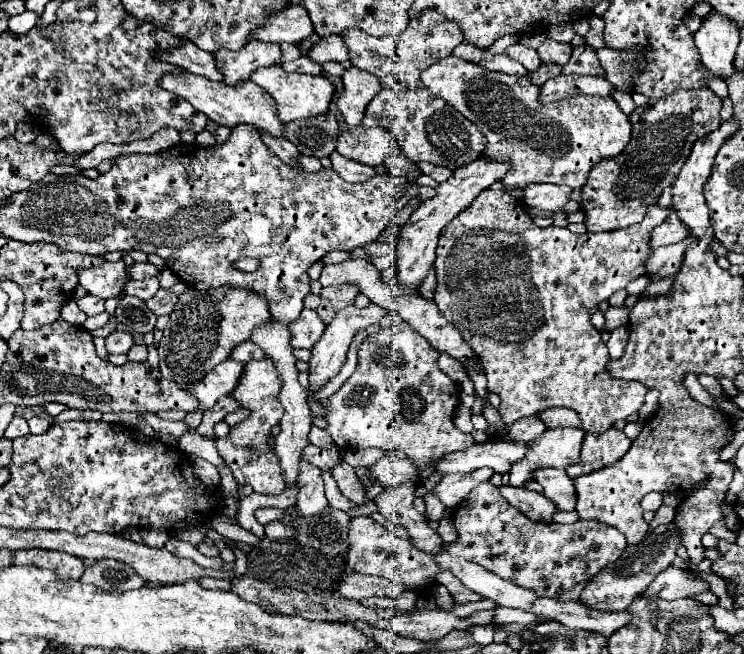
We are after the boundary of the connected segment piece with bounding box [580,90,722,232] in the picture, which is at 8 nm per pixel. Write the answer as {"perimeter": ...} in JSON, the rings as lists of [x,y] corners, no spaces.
{"perimeter":[[[682,90],[638,106],[630,114],[630,144],[616,158],[600,160],[600,164],[596,164],[596,168],[588,174],[588,182],[582,188],[580,210],[586,214],[586,230],[612,232],[640,222],[648,206],[658,202],[662,190],[674,184],[688,160],[692,144],[722,124],[720,108],[722,98],[718,98],[712,90]]]}

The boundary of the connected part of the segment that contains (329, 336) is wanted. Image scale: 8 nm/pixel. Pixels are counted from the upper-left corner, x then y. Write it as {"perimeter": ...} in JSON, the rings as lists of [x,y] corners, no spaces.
{"perimeter":[[[370,304],[370,306],[362,308],[362,310],[358,310],[356,306],[348,306],[348,308],[344,308],[344,310],[340,310],[340,312],[336,314],[336,318],[326,326],[322,338],[312,346],[312,350],[310,350],[310,352],[312,352],[312,358],[310,358],[310,362],[308,362],[308,366],[310,366],[310,386],[308,386],[310,396],[308,396],[308,406],[310,406],[314,418],[318,418],[318,416],[324,418],[324,416],[328,414],[328,408],[326,408],[320,400],[314,400],[314,394],[316,394],[318,390],[322,390],[324,384],[326,384],[330,378],[334,378],[334,376],[340,372],[340,368],[344,366],[344,362],[346,362],[346,352],[348,352],[348,346],[350,346],[354,334],[356,334],[358,330],[362,330],[362,328],[368,328],[370,324],[378,324],[378,320],[380,320],[384,314],[386,314],[386,308],[376,306],[376,304]]]}

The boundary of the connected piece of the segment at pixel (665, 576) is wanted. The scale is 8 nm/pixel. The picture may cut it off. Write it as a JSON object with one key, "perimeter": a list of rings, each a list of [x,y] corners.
{"perimeter":[[[666,568],[652,580],[652,584],[642,592],[642,596],[648,596],[648,600],[678,600],[678,598],[688,598],[692,594],[708,592],[708,584],[698,578],[694,572],[688,576],[680,568]]]}

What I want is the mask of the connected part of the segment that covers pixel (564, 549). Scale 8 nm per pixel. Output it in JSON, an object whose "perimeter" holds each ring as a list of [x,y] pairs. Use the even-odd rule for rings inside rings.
{"perimeter":[[[488,482],[478,484],[468,498],[456,506],[452,520],[458,538],[450,544],[444,542],[448,554],[480,564],[502,580],[530,588],[542,598],[562,602],[578,600],[584,584],[588,584],[596,572],[616,562],[628,546],[622,532],[598,520],[578,520],[576,524],[534,522],[510,506],[498,488],[488,488]]]}

